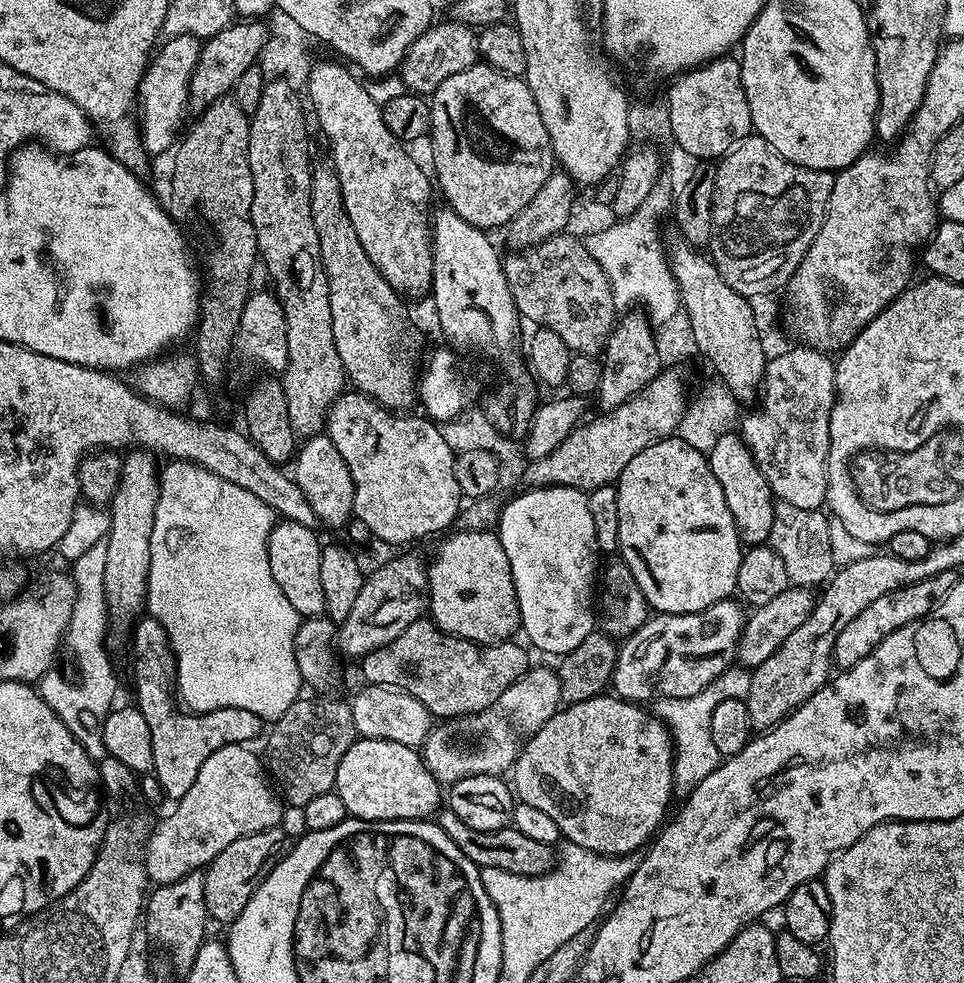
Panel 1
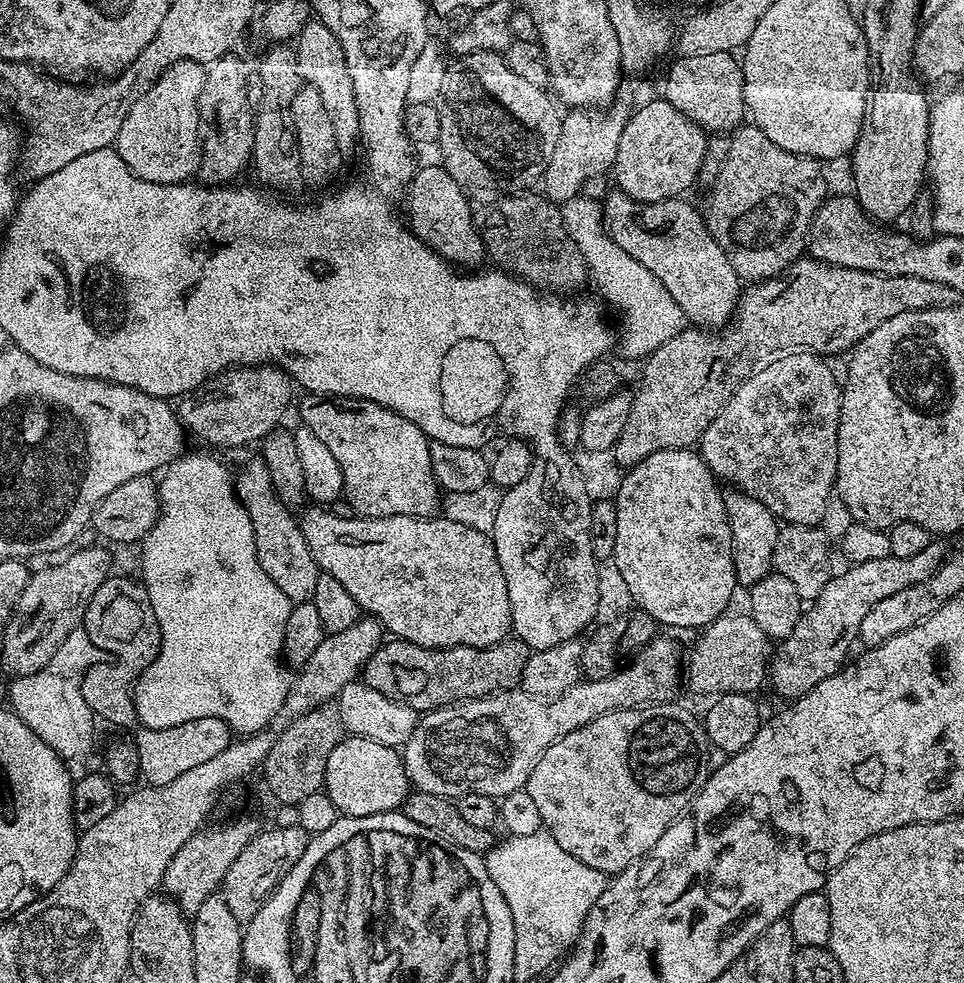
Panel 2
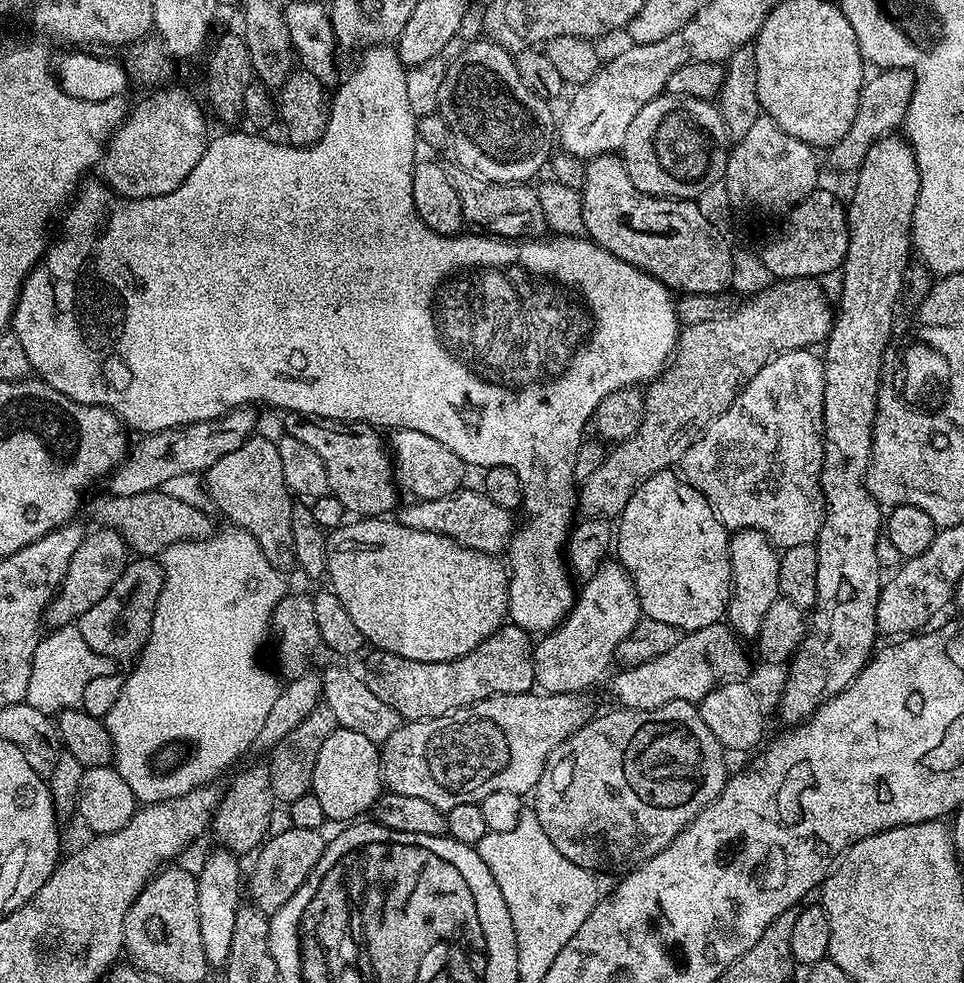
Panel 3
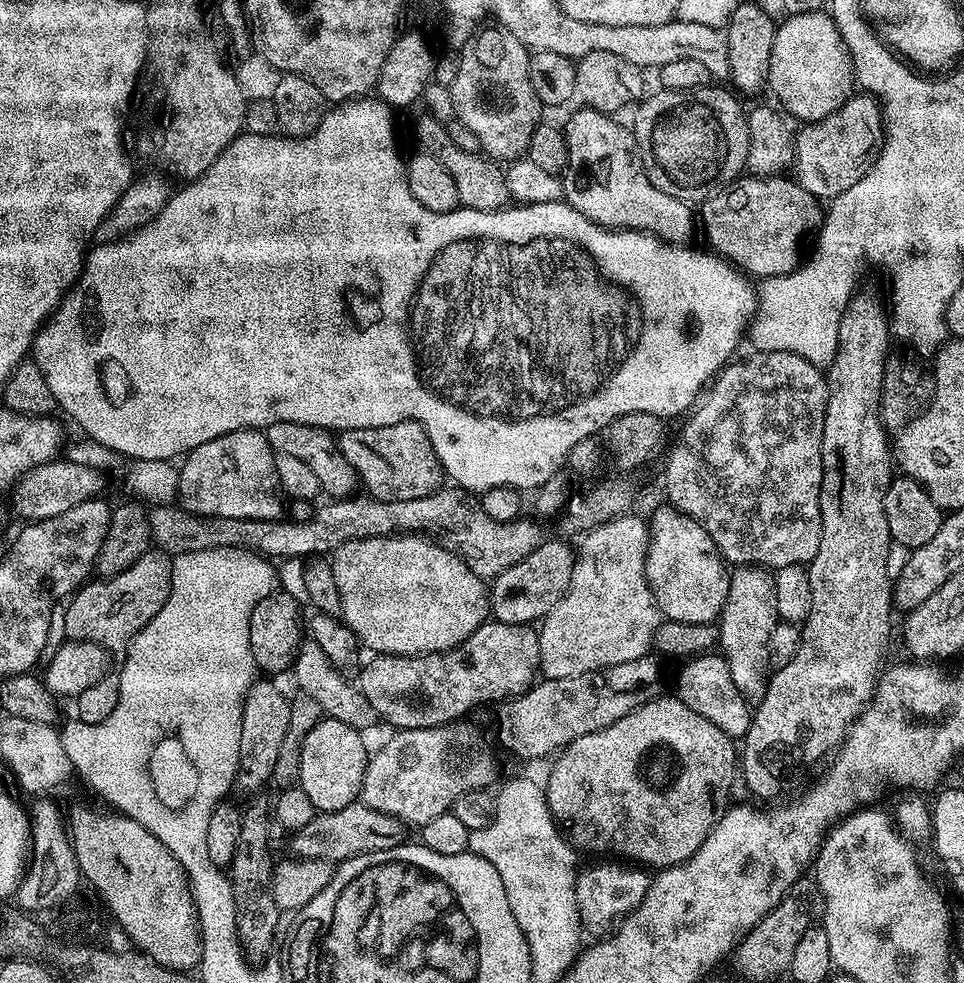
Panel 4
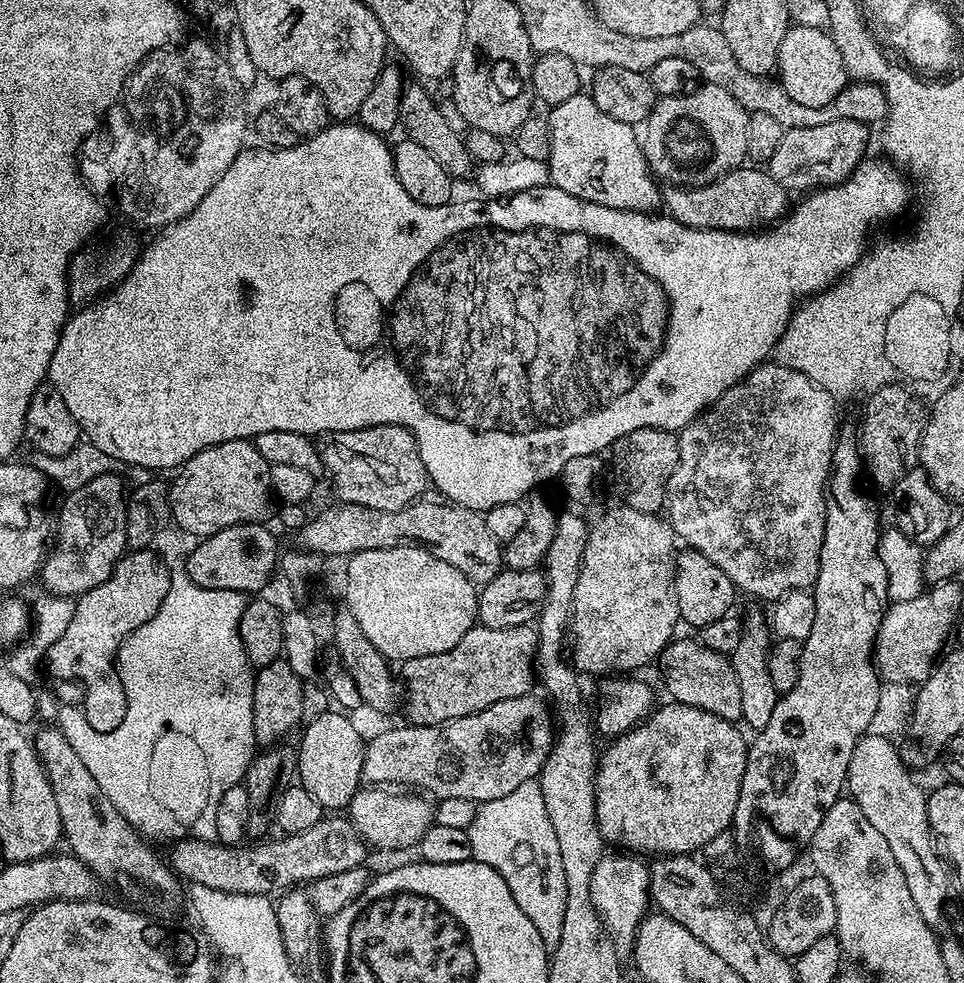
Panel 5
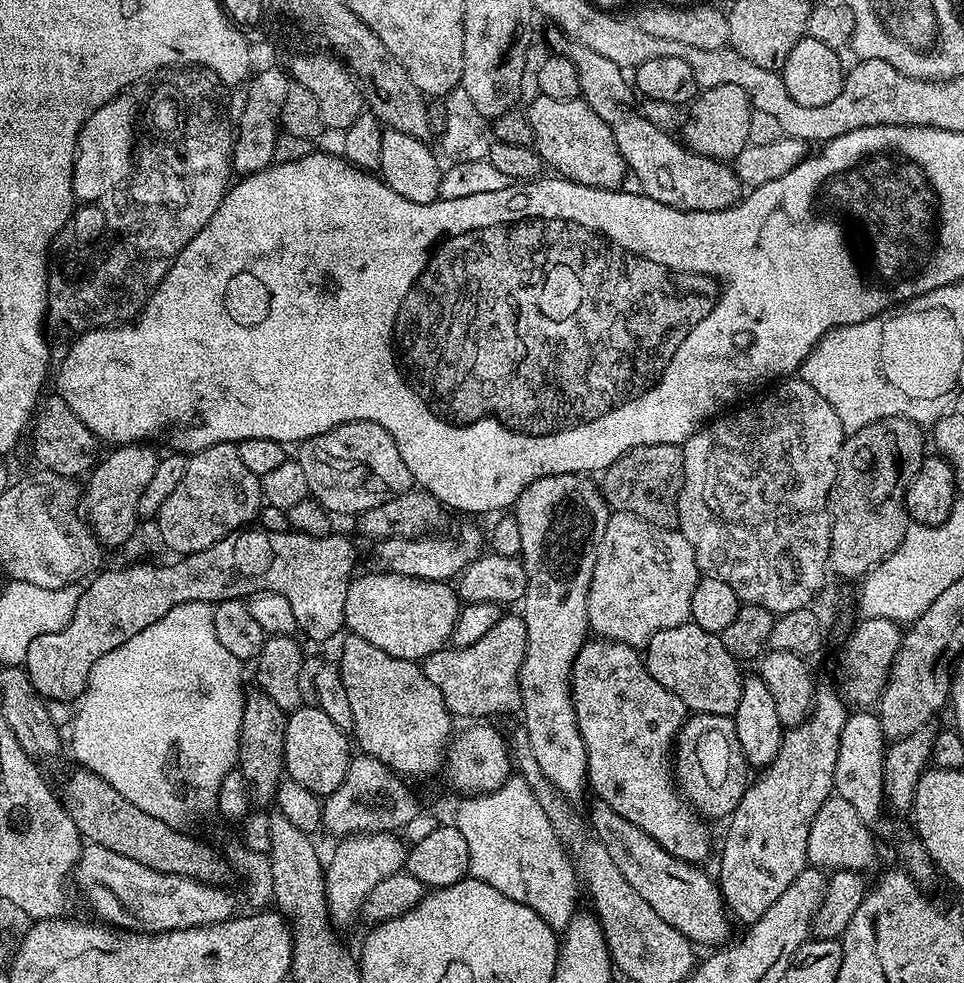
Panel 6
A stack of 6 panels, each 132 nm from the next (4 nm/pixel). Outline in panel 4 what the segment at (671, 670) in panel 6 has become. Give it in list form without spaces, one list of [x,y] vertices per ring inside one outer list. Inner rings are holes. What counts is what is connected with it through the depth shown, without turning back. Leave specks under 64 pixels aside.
[[[723,655],[693,656],[685,664],[688,665],[681,670],[680,677],[676,680],[675,695],[679,696],[682,702],[686,702],[686,706],[690,706],[694,714],[706,718],[706,722],[714,722],[718,730],[733,738],[743,738],[750,730],[754,712],[738,686],[734,686],[734,678],[730,678],[730,666]]]

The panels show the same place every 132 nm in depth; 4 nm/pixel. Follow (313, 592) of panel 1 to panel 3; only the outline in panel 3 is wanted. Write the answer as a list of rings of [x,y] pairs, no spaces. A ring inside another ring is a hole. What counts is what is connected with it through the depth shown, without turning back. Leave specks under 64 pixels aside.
[[[253,434],[236,450],[222,454],[203,473],[202,483],[207,499],[216,503],[217,510],[229,520],[227,523],[251,534],[274,567],[288,570],[296,559],[292,529],[294,497],[282,478],[282,458],[278,458],[276,440],[260,435]]]

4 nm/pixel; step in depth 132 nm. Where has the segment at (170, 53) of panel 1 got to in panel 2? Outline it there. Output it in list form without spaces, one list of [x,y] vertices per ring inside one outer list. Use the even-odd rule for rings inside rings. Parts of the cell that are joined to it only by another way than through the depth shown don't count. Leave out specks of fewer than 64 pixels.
[[[179,60],[160,75],[130,106],[122,130],[114,145],[117,154],[138,178],[159,184],[182,184],[193,179],[200,162],[202,125],[198,114],[198,94],[206,83],[205,65],[193,60]]]

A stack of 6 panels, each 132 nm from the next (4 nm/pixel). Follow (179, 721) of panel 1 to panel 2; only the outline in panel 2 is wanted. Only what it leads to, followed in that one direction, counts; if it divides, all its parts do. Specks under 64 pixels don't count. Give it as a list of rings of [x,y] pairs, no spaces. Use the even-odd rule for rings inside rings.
[[[109,575],[108,580],[98,586],[94,598],[90,598],[82,625],[90,642],[98,646],[101,654],[108,655],[109,652],[116,664],[90,669],[82,678],[82,698],[86,698],[86,706],[90,706],[92,715],[103,723],[105,720],[116,728],[132,728],[138,724],[134,685],[160,652],[160,627],[143,583],[136,578],[131,580],[128,576],[116,575]],[[194,718],[176,724],[173,728],[140,726],[137,729],[134,741],[140,759],[140,776],[145,785],[153,788],[166,786],[174,782],[174,778],[186,774],[186,770],[190,770],[193,766],[222,754],[222,750],[226,750],[226,746],[234,739],[232,729],[226,722],[222,722],[222,718]]]

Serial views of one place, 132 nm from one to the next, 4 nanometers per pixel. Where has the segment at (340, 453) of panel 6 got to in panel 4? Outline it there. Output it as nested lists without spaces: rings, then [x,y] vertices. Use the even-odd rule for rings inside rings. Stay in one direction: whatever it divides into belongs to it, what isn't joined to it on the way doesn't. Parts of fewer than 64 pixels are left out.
[[[403,420],[393,424],[377,424],[371,428],[345,428],[339,433],[340,452],[356,471],[367,495],[386,502],[410,502],[410,498],[426,498],[445,483],[444,468],[426,430],[418,422]]]

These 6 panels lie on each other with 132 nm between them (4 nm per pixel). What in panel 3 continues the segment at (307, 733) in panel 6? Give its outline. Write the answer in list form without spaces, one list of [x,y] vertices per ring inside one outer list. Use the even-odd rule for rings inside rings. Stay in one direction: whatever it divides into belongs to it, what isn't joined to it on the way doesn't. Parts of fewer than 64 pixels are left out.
[[[337,726],[322,742],[322,750],[318,750],[318,760],[314,762],[314,778],[312,779],[311,792],[318,798],[322,806],[322,814],[325,821],[344,820],[340,822],[352,822],[369,811],[372,803],[382,794],[382,773],[380,771],[380,748],[366,734],[358,734],[358,730],[350,730]]]

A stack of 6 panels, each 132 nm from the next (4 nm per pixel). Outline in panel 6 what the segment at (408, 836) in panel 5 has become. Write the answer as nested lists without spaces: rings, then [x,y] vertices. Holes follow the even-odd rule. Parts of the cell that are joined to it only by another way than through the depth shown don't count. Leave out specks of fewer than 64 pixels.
[[[370,832],[346,836],[326,860],[326,879],[324,893],[328,899],[328,914],[337,929],[348,928],[355,916],[361,915],[364,901],[382,882],[382,878],[390,878],[390,874],[401,871],[408,858],[408,848],[399,835],[391,832]]]

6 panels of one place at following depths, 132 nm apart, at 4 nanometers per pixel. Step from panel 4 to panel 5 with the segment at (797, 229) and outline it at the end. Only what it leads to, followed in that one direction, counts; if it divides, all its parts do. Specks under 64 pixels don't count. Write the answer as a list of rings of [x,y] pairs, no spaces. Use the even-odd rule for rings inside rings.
[[[741,166],[697,188],[665,187],[662,192],[662,208],[682,226],[720,228],[724,232],[750,232],[771,226],[781,219],[790,208],[788,196],[789,189],[783,188],[763,167]]]

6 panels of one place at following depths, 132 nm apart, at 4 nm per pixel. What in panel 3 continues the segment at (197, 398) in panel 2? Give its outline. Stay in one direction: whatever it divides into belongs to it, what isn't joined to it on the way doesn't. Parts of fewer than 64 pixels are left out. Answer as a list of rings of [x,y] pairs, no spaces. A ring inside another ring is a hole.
[[[252,406],[234,408],[225,416],[220,416],[216,420],[206,420],[203,424],[187,424],[185,428],[171,428],[161,432],[147,433],[143,438],[131,445],[128,449],[128,455],[112,469],[107,477],[108,492],[113,496],[133,496],[153,490],[163,489],[164,483],[169,478],[175,478],[178,474],[203,474],[208,468],[222,458],[222,454],[228,454],[230,450],[236,450],[246,442],[248,437],[257,431],[256,428],[257,409]]]

